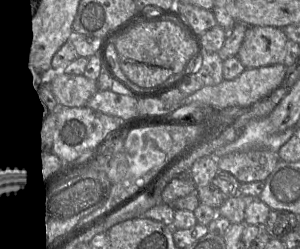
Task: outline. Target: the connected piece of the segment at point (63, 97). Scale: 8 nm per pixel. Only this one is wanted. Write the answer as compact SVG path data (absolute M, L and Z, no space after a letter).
M51 62L51 73L45 80L51 83L59 108L85 106L98 91L96 81L88 79L84 75L53 71L53 62Z

